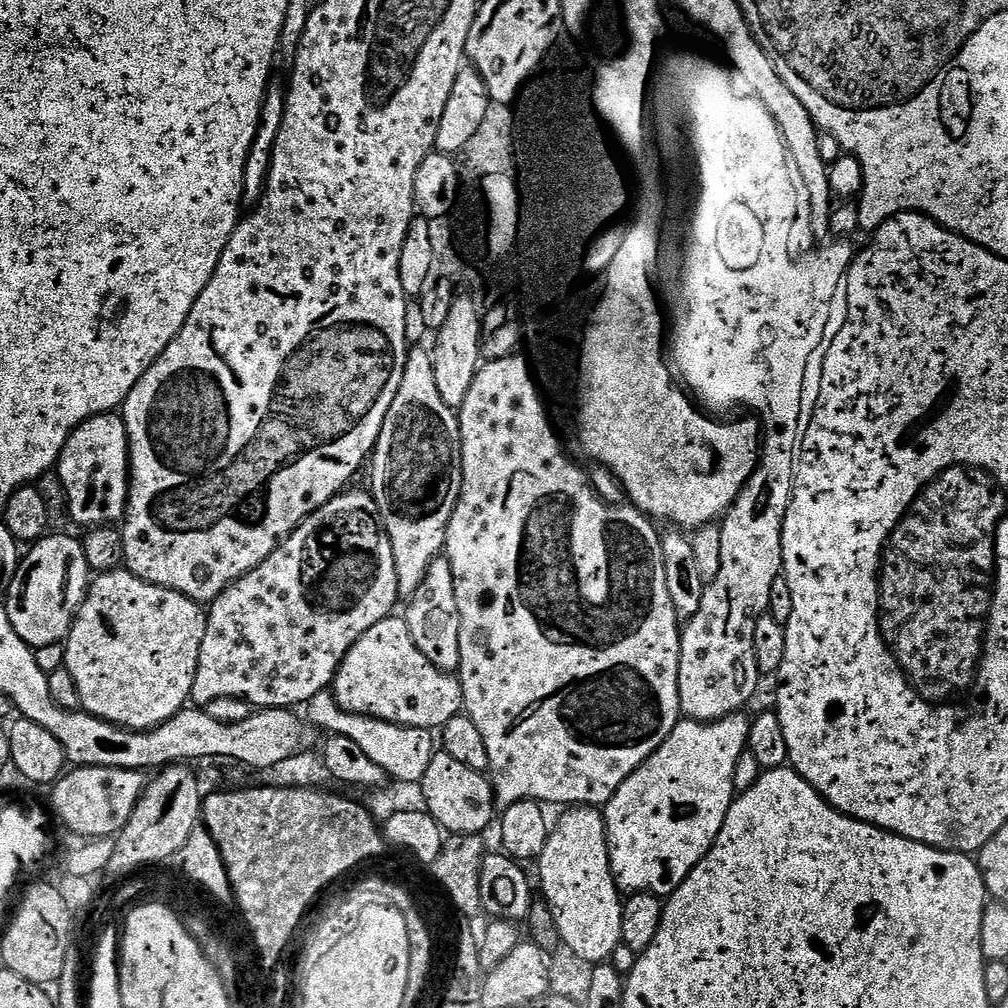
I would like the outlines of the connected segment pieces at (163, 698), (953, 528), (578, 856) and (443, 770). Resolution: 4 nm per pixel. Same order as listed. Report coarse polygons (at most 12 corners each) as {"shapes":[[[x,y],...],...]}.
{"shapes":[[[123,567],[64,645],[83,711],[157,728],[192,699],[208,613]],[[934,477],[892,531],[880,633],[929,702],[971,689],[1005,493]],[[603,811],[551,825],[538,888],[588,964],[622,942]],[[436,750],[418,789],[445,833],[498,816],[492,781]]]}

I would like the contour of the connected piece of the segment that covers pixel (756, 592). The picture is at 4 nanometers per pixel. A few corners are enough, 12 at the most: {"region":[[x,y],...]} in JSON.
{"region":[[751,476],[719,525],[722,570],[680,633],[680,710],[743,713],[754,628],[784,571],[789,488]]}

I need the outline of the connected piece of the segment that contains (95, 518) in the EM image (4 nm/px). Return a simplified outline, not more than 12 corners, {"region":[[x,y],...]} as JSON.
{"region":[[123,415],[82,421],[60,452],[71,523],[123,521]]}

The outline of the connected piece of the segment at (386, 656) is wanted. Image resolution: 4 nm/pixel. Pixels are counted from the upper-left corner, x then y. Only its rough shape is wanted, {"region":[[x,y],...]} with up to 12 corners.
{"region":[[400,614],[370,626],[336,672],[356,715],[429,730],[464,707]]}

